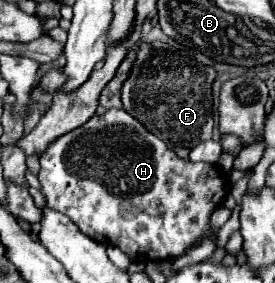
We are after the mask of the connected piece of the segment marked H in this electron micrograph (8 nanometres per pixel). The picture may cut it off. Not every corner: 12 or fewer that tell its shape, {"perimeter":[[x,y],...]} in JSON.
{"perimeter":[[122,108],[40,156],[50,208],[132,262],[216,236],[230,194]]}

